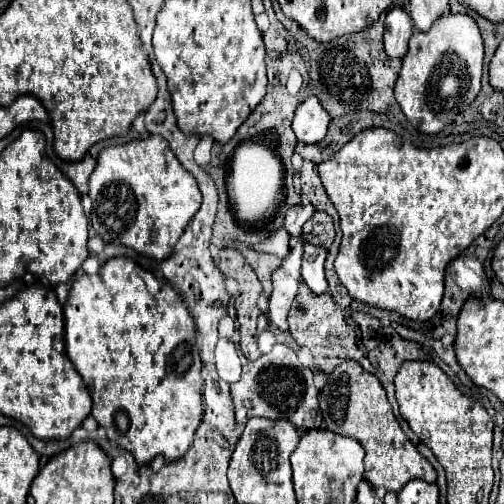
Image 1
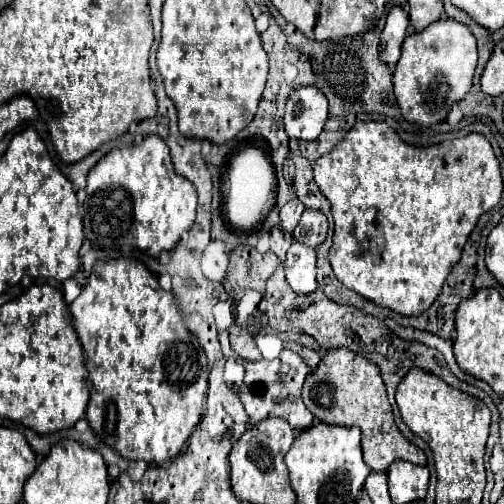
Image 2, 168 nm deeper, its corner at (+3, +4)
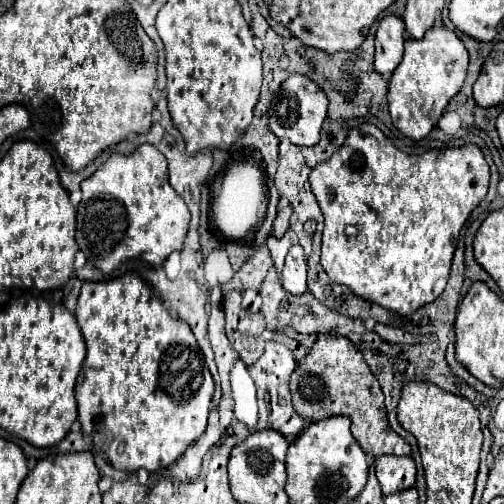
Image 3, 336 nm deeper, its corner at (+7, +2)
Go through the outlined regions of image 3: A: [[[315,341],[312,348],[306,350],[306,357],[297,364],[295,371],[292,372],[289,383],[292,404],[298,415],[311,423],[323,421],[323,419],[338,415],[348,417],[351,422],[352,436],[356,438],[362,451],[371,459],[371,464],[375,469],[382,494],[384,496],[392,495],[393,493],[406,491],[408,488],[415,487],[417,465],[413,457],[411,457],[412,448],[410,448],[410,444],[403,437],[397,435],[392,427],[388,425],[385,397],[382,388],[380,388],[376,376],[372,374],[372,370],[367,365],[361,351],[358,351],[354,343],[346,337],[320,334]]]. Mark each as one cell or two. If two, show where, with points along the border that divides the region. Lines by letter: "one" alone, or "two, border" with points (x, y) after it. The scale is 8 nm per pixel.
A: two, border (410, 456), (382, 454), (375, 456), (371, 460)

